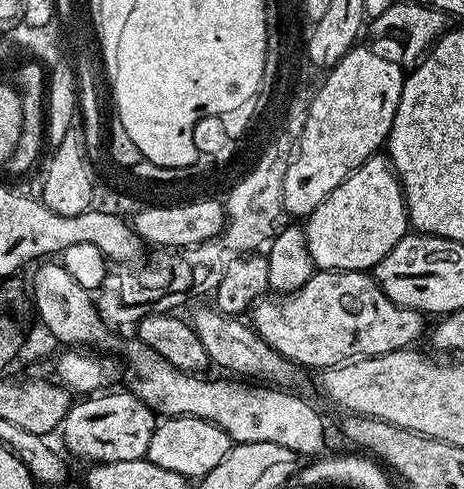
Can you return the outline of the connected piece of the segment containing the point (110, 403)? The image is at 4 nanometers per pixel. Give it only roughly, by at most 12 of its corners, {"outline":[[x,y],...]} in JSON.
{"outline":[[135,395],[70,405],[59,434],[86,463],[139,460],[155,415]]}

